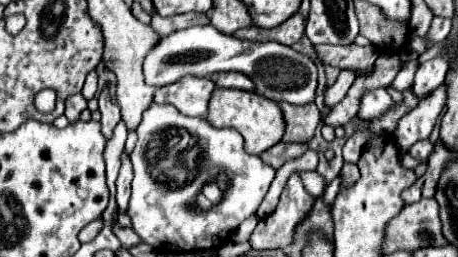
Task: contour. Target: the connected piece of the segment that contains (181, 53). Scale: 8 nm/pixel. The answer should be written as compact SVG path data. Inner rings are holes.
M211 25L189 27L163 37L143 63L145 81L155 87L171 85L183 75L209 77L217 71L239 71L253 79L257 93L273 101L287 101L293 105L313 103L317 89L317 67L313 59L293 51L281 43L251 43L217 31Z

